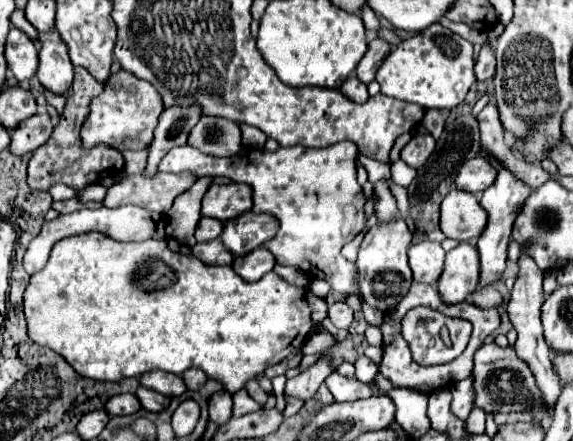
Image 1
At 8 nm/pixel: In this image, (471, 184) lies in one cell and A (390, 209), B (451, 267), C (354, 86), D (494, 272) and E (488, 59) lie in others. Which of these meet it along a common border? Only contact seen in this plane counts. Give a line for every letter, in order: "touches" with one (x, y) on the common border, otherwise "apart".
A: apart
B: apart
C: apart
D: touches (492, 166)
E: apart

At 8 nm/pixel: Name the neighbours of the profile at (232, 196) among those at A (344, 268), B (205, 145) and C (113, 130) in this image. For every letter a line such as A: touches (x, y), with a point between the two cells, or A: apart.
A: touches (250, 188)
B: apart
C: apart

